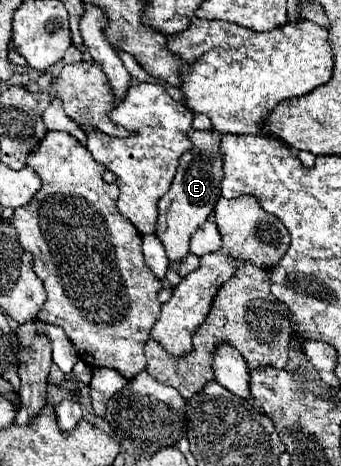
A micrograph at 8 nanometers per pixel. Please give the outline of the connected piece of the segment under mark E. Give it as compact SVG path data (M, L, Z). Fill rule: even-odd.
M215 129L187 131L193 147L185 151L179 159L177 175L171 183L171 189L159 199L159 221L155 235L163 241L171 265L177 265L189 253L189 239L207 217L213 213L215 201L221 197L221 179L223 179L223 155L221 155L221 133Z

